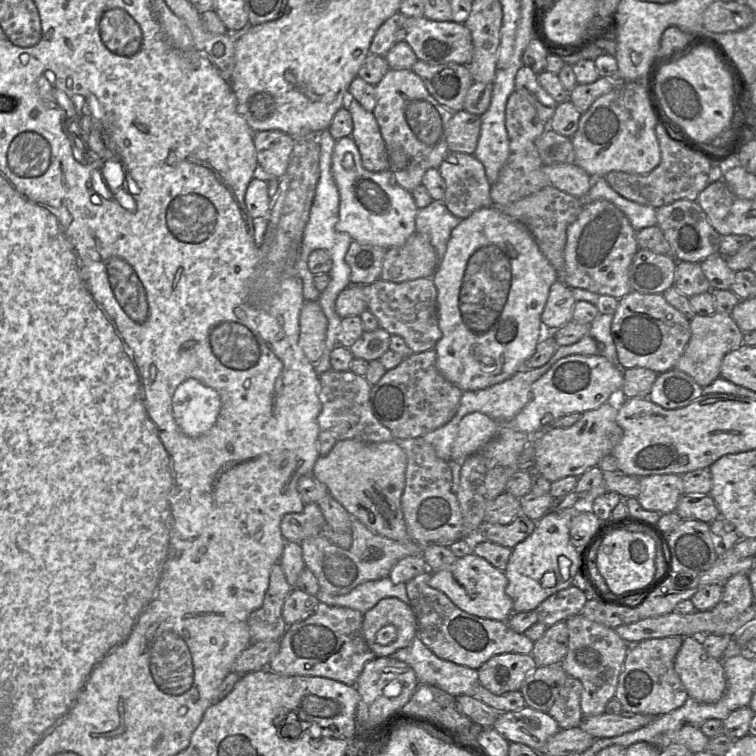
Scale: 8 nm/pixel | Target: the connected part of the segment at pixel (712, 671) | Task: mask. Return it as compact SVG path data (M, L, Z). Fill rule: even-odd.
M700 636L683 638L674 668L690 698L715 703L726 691L723 661L708 654Z

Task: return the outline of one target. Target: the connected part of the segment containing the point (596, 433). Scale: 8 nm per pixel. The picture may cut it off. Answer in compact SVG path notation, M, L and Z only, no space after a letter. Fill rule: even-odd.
M608 403L581 414L580 419L567 428L545 430L535 438L536 466L550 482L568 476L580 477L584 472L598 465L605 456L612 455L623 437L623 430L617 423L618 409Z

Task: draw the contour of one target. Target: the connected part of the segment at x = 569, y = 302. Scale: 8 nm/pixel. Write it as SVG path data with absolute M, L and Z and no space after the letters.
M561 280L555 281L550 287L541 322L552 330L558 330L572 320L575 303L571 289Z

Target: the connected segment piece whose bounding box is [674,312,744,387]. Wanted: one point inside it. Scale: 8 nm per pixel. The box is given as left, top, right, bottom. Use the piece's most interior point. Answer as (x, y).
(712, 337)

